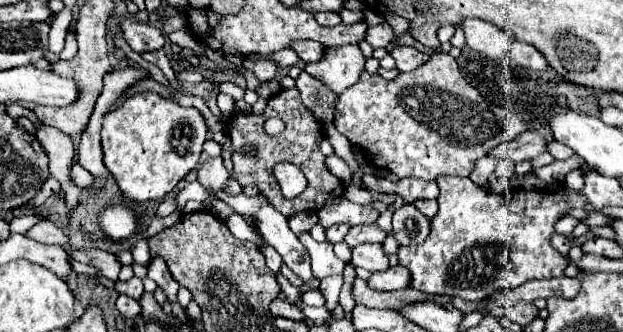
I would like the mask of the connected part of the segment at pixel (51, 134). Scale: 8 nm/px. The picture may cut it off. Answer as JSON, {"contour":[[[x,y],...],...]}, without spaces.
{"contour":[[[45,125],[37,129],[37,139],[41,147],[45,149],[45,153],[49,155],[51,175],[61,183],[67,209],[71,211],[83,193],[83,189],[79,189],[79,185],[75,185],[75,181],[71,179],[71,165],[73,165],[73,155],[75,155],[73,141],[69,135],[61,133],[59,129],[45,127]]]}

